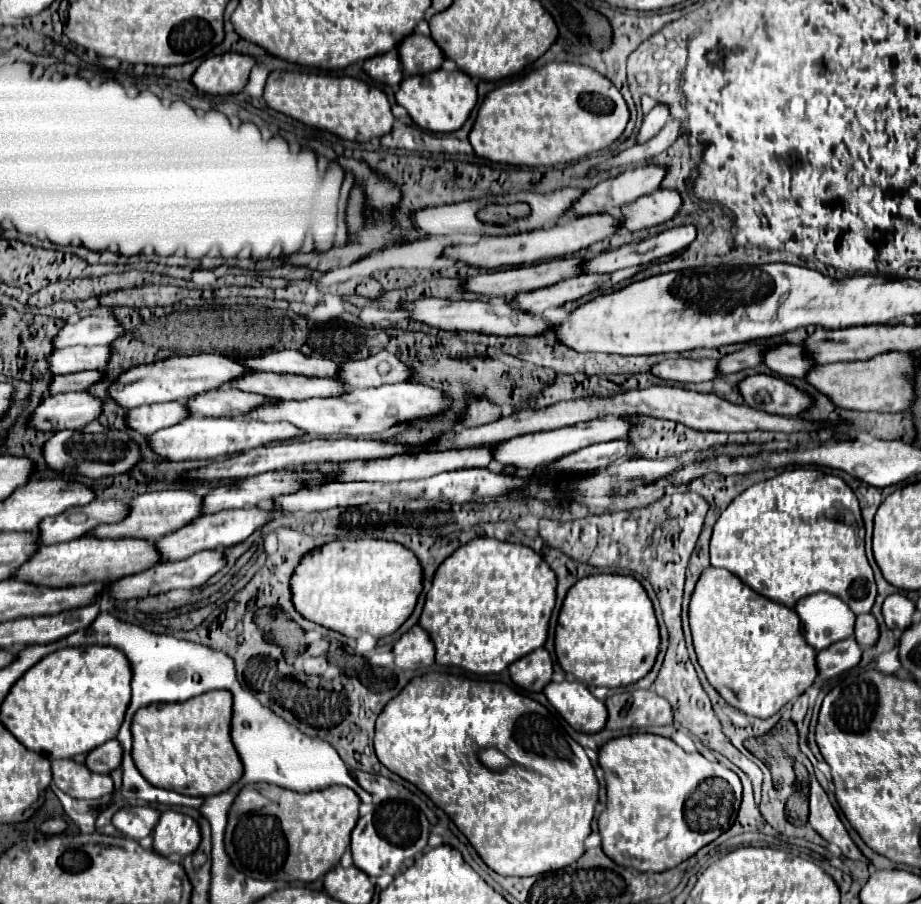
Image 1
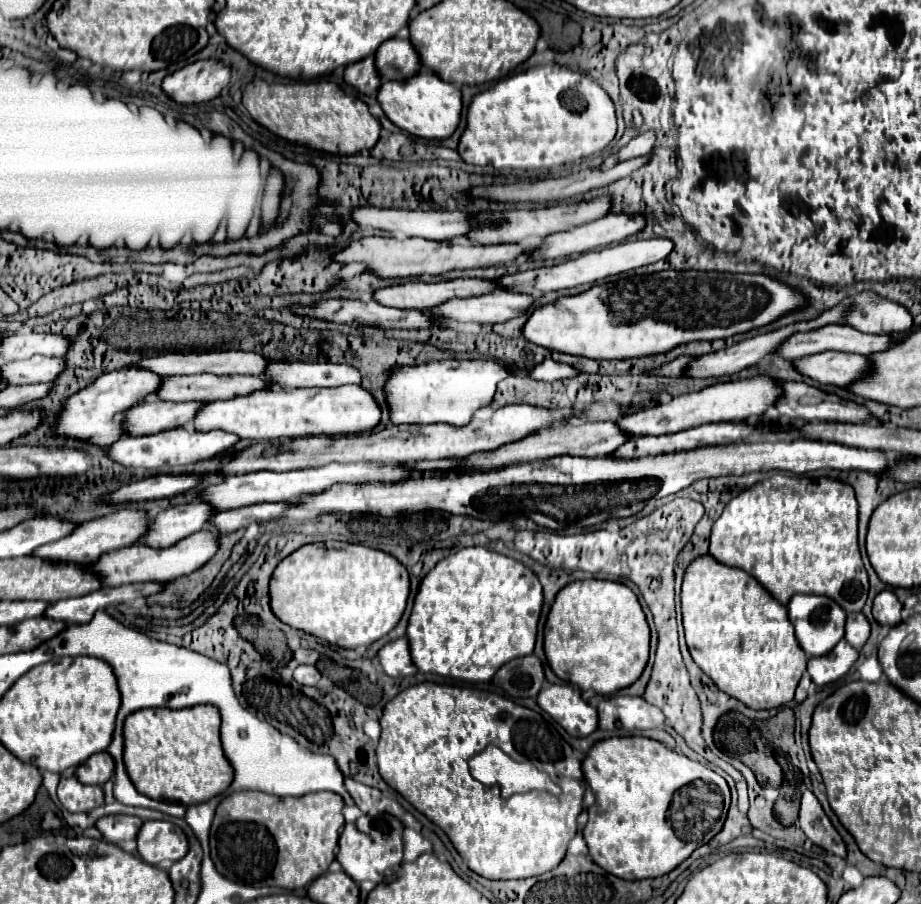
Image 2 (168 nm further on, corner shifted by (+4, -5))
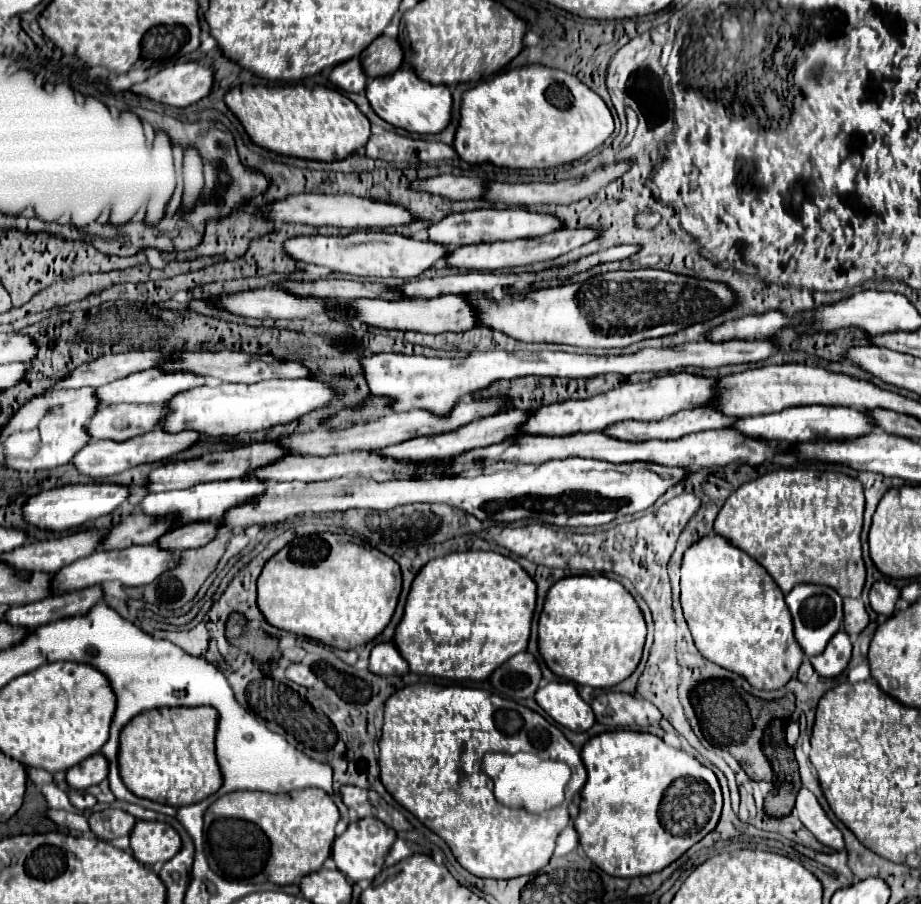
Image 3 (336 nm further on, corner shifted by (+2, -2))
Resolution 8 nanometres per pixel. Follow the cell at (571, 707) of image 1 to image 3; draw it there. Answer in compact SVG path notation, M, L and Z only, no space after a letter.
M552 681L536 691L536 703L562 727L588 731L596 719L592 707L578 695L574 683Z

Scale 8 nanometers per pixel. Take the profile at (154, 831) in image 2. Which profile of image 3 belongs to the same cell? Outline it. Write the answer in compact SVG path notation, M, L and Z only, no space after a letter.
M136 821L130 833L130 845L134 859L144 865L156 865L170 861L180 849L182 839L174 827L160 821Z

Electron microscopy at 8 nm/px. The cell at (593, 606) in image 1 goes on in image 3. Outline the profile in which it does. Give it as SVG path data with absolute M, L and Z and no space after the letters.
M572 575L556 581L548 591L538 623L538 647L554 675L578 685L610 689L634 673L644 641L644 615L618 581L604 575Z

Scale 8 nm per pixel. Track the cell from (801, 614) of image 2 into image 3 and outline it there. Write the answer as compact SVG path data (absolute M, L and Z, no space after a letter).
M802 583L786 595L786 605L794 619L794 635L806 657L824 651L826 643L840 631L842 625L842 597L832 587Z

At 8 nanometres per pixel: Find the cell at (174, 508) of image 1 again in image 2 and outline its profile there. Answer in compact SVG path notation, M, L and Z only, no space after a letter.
M130 508L116 510L108 516L102 516L102 518L96 518L96 520L76 526L72 530L72 534L64 536L62 540L56 540L56 542L36 548L36 552L32 552L32 556L46 558L52 562L74 562L74 564L82 564L82 566L94 564L96 558L100 558L100 554L112 552L112 550L118 550L124 546L132 546L134 542L138 542L138 538L146 530L146 520L148 520L148 514L142 510L130 510Z

